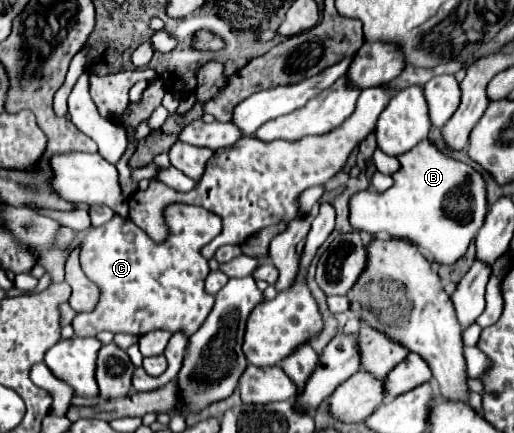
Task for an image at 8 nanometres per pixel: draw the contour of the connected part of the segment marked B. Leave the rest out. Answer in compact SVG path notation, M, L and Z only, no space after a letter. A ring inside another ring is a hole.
M425 140L423 144L417 144L411 152L407 152L407 156L399 156L401 162L401 170L393 174L393 188L389 188L383 194L377 192L357 192L349 206L351 206L351 216L349 222L353 228L357 228L359 232L369 232L369 234L377 234L377 232L387 232L391 236L397 236L401 240L407 240L411 244L417 244L421 250L427 250L425 254L431 256L439 262L439 264L453 264L457 262L469 242L473 240L473 236L479 232L479 228L483 226L483 220L487 215L487 199L486 199L486 181L483 172L473 170L471 166L463 164L463 162L455 162L449 156L445 156L443 152L439 152L429 140Z

